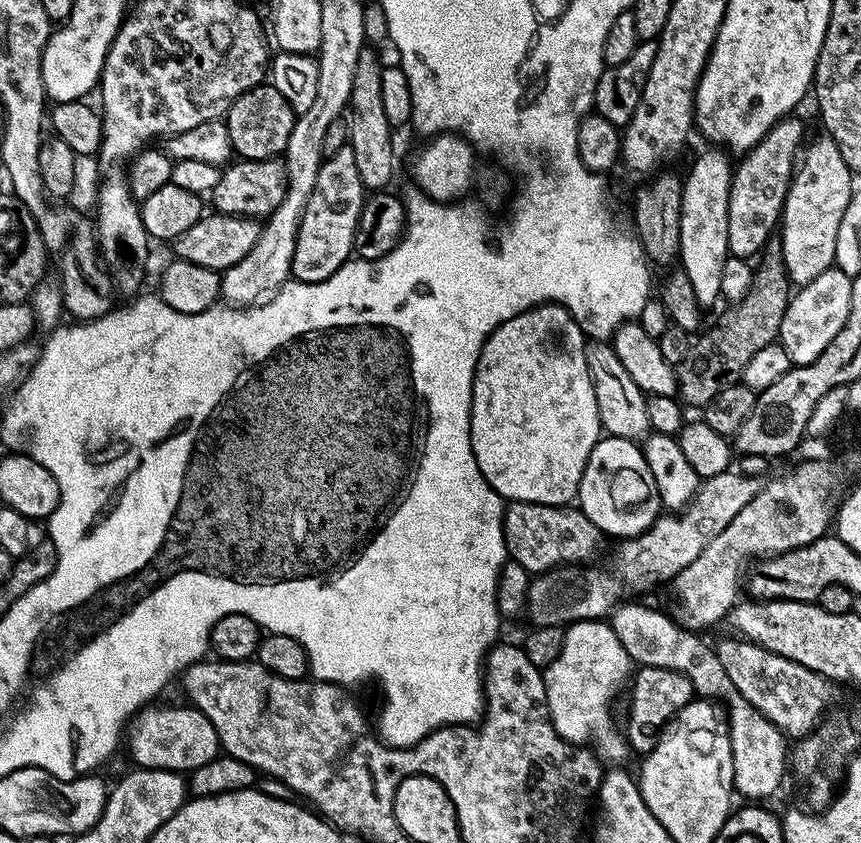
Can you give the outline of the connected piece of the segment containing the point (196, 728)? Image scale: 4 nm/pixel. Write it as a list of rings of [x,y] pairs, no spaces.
[[[156,706],[141,708],[126,732],[126,744],[128,740],[128,752],[132,755],[133,765],[190,774],[198,766],[206,766],[206,762],[221,755],[220,739],[214,726],[210,726],[210,718],[206,718],[206,714],[191,706],[152,707]]]

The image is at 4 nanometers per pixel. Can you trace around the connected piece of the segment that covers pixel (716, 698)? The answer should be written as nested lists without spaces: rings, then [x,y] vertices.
[[[627,602],[617,604],[610,613],[610,623],[613,630],[618,634],[618,638],[626,650],[626,654],[637,665],[662,666],[666,670],[678,670],[678,674],[686,674],[686,678],[692,680],[692,690],[697,697],[703,698],[708,702],[721,702],[720,700],[725,700],[728,703],[728,724],[726,720],[726,731],[732,743],[735,791],[739,795],[741,792],[748,799],[745,801],[748,802],[764,802],[767,796],[774,795],[779,790],[780,783],[784,780],[784,772],[786,776],[786,765],[790,760],[789,745],[784,745],[786,737],[762,713],[754,710],[754,706],[750,706],[750,702],[746,702],[746,698],[742,698],[742,694],[738,694],[732,690],[732,683],[730,682],[730,678],[726,678],[726,670],[722,670],[722,662],[716,656],[715,647],[711,643],[707,644],[700,637],[703,635],[681,626],[677,621],[676,625],[666,613],[659,612],[656,608],[647,608],[644,604],[627,604]]]

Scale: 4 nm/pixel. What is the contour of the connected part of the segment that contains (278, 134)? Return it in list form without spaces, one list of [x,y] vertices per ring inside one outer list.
[[[265,82],[246,90],[228,105],[226,113],[233,153],[246,160],[271,160],[279,157],[288,144],[296,117],[297,113],[293,112],[286,98],[282,98],[282,94],[278,94],[271,83]]]

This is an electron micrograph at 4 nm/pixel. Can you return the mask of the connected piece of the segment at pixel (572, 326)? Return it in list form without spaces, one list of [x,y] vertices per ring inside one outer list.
[[[549,302],[530,308],[527,312],[520,312],[514,318],[499,324],[492,335],[484,341],[484,347],[480,349],[480,358],[476,362],[476,373],[472,376],[472,416],[468,419],[468,425],[470,426],[472,453],[478,462],[478,470],[484,475],[488,485],[505,501],[521,500],[535,504],[564,506],[577,499],[580,479],[584,473],[588,455],[596,441],[601,439],[602,429],[598,418],[598,406],[594,398],[592,375],[588,372],[586,336],[580,325],[576,323],[575,316],[563,304]]]

